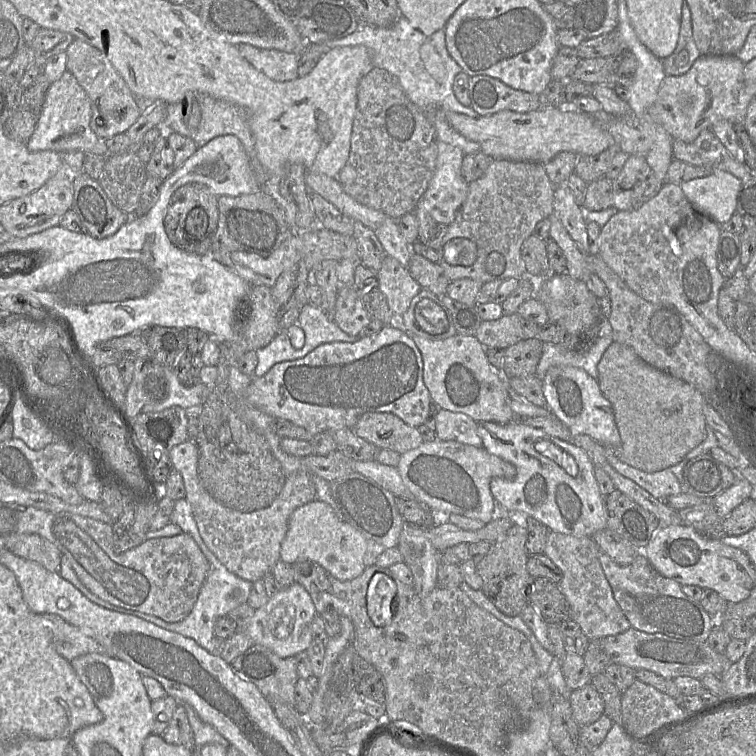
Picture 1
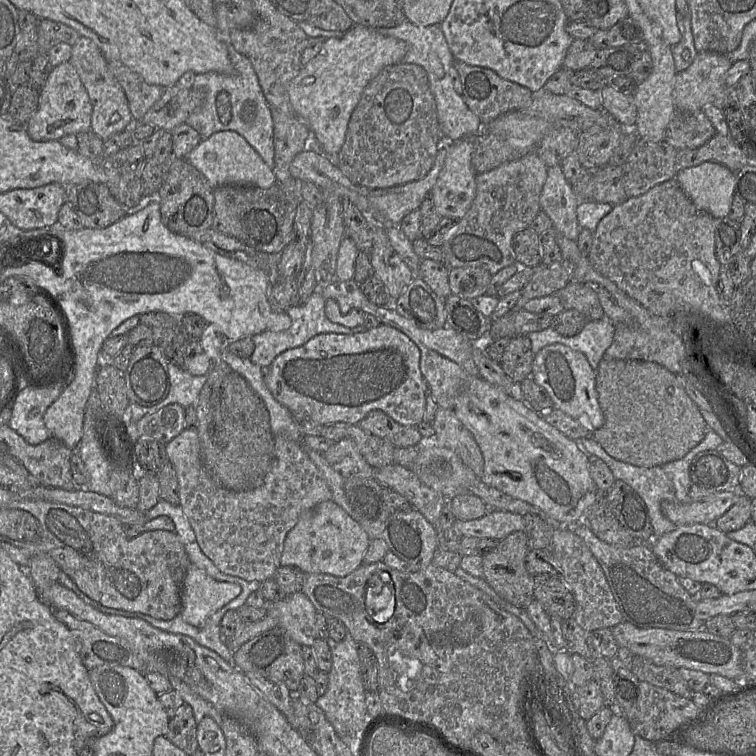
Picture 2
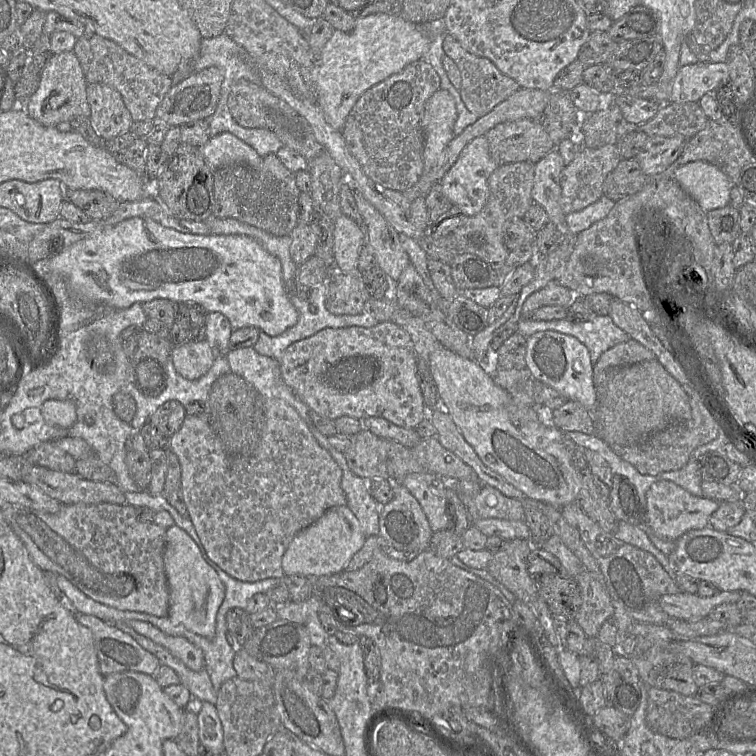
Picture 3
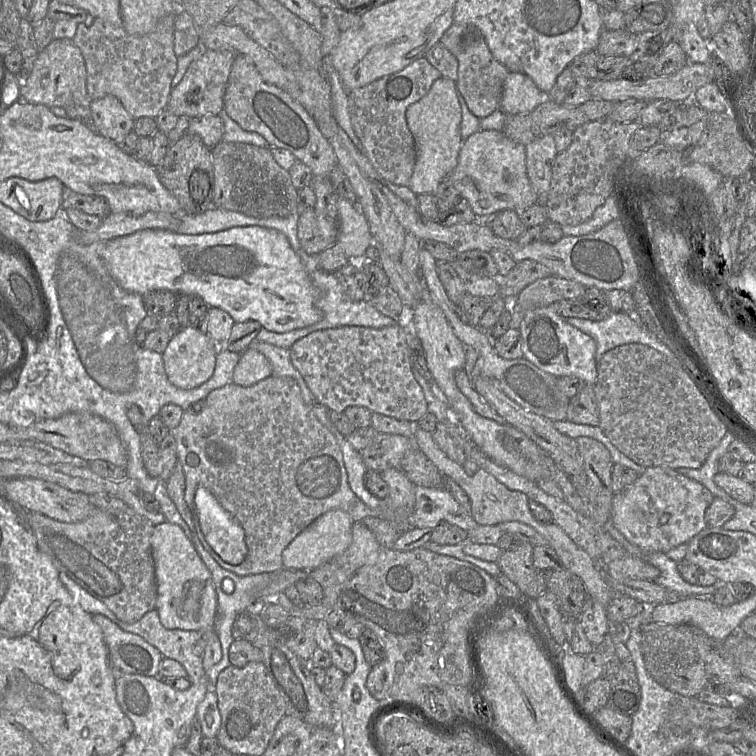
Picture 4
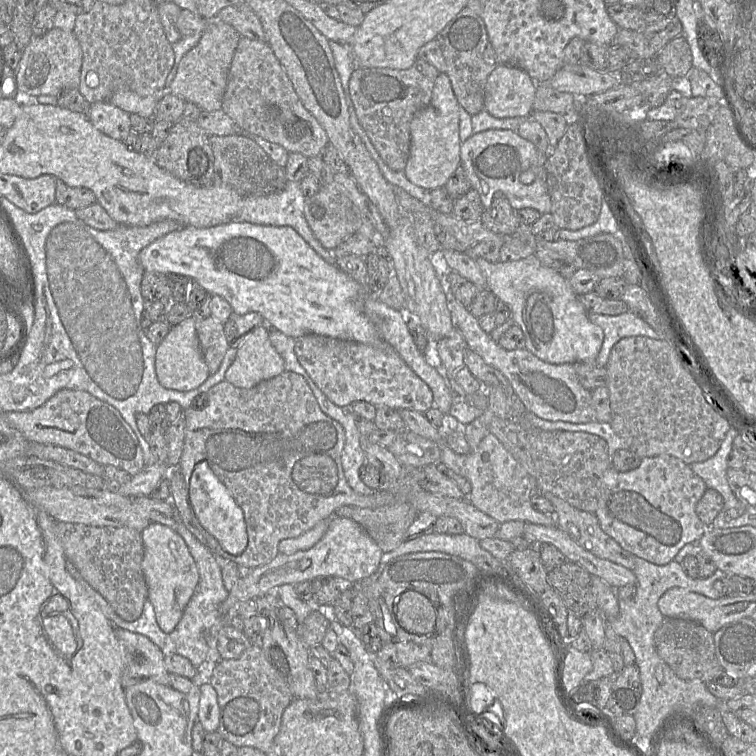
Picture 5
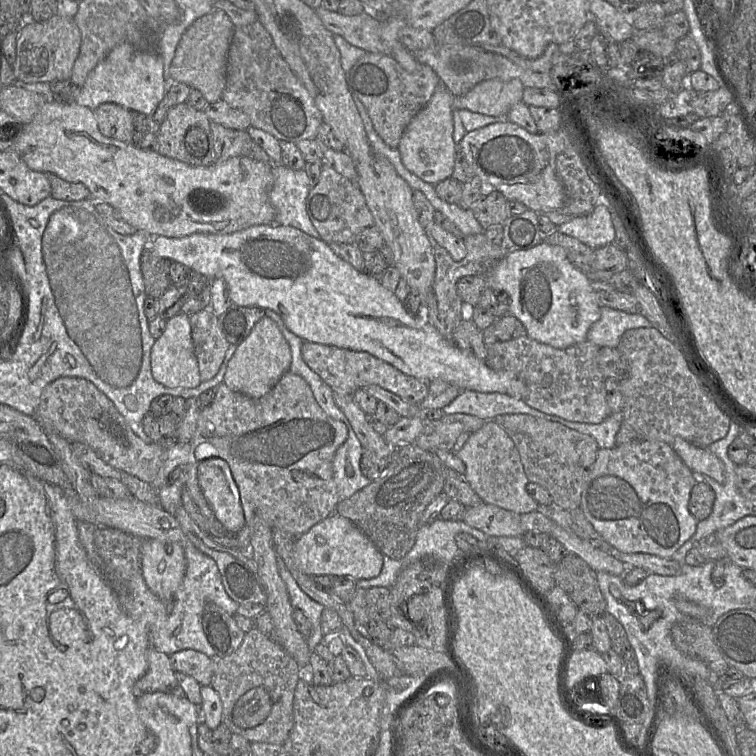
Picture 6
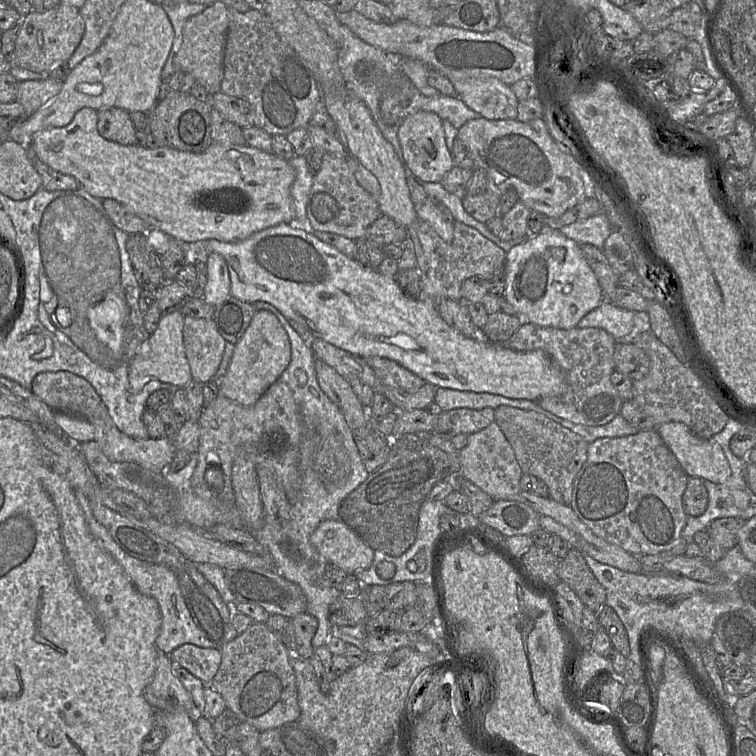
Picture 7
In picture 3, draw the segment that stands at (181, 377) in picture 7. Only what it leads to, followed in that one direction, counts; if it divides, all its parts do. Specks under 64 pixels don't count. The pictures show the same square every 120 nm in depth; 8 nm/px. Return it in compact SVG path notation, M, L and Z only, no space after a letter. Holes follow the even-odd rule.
M206 340L188 341L183 345L173 347L170 360L183 378L195 380L210 370L215 356Z

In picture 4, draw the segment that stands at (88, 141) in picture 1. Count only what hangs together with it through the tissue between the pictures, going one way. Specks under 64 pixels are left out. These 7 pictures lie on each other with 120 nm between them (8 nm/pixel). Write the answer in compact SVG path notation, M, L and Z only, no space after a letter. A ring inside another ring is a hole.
M53 39L51 43L38 52L30 74L21 80L20 94L22 101L30 104L44 105L48 108L65 107L67 105L89 104L86 90L86 67L79 48L70 39Z

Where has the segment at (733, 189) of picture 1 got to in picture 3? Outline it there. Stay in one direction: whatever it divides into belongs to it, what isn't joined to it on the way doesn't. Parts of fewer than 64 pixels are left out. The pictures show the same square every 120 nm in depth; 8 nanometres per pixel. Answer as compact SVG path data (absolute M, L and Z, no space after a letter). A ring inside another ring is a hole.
M699 160L678 167L673 178L708 212L730 203L733 181L716 165Z

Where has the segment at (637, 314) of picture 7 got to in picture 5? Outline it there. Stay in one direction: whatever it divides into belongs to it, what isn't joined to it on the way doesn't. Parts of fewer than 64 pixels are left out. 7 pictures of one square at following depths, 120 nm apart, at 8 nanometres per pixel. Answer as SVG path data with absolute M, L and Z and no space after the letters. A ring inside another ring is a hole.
M631 311L620 315L589 314L589 320L604 331L604 339L596 363L606 367L613 346L622 338L646 336L661 339L647 322Z

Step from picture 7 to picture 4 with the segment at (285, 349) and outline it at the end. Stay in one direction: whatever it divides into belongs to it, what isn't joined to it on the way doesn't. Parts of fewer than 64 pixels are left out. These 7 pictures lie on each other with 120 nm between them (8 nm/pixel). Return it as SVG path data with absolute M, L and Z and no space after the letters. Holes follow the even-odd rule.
M247 348L240 355L233 371L233 383L239 386L252 386L272 375L268 359L255 349Z

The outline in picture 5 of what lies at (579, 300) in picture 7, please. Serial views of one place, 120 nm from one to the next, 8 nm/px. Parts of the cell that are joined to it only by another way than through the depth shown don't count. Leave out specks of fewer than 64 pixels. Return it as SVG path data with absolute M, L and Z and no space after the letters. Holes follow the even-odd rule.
M535 254L526 258L491 263L477 258L476 264L486 279L486 288L511 310L511 318L525 336L526 348L551 364L594 362L601 349L604 331L589 320L589 313L578 295L556 270L541 264Z

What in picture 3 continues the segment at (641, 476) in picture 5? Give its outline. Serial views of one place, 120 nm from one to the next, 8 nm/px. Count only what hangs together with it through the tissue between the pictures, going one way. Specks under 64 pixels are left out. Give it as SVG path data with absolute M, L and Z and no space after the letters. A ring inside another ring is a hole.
M658 479L646 493L645 526L660 537L676 541L690 530L702 529L709 526L709 518L720 502L704 496L694 496L674 482Z

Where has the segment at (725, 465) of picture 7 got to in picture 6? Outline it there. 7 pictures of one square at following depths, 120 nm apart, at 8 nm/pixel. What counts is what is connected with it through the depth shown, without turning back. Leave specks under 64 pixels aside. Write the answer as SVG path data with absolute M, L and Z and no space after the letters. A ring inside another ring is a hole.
M676 437L671 446L694 474L705 474L718 483L725 482L724 463L708 448L697 447L681 437Z

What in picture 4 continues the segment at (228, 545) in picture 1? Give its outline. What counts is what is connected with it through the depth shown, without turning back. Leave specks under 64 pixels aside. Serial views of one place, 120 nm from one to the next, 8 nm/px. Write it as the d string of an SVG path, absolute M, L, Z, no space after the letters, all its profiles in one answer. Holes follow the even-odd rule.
M269 376L252 386L234 383L212 390L199 413L184 411L173 431L177 458L185 475L185 501L193 515L193 503L198 487L207 488L222 508L238 522L245 533L247 555L237 565L225 562L205 540L197 517L195 530L202 545L224 569L248 576L283 569L282 552L290 542L320 515L340 509L356 521L366 517L383 517L384 500L376 508L368 507L350 488L343 454L335 436L315 416L304 402L297 383L288 377Z

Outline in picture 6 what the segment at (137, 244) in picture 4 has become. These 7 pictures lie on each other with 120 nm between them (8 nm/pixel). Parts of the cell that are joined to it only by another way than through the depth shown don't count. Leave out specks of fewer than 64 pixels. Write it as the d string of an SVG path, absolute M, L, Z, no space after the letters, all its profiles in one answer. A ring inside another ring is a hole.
M253 225L231 234L194 233L181 238L153 236L149 248L155 255L181 263L209 281L223 279L232 303L273 310L280 315L285 326L303 342L368 352L404 374L425 382L442 380L462 390L498 392L512 397L521 397L523 394L523 382L516 374L505 369L493 370L485 361L459 349L452 341L443 337L423 315L411 314L394 292L382 286L379 278L356 270L338 257L322 239L309 236L295 227Z

